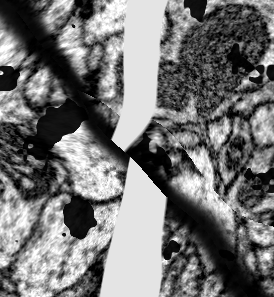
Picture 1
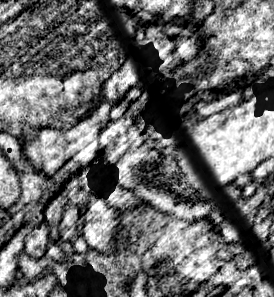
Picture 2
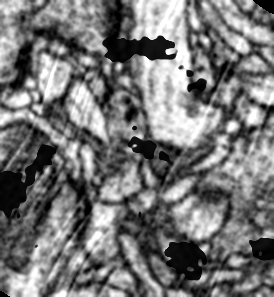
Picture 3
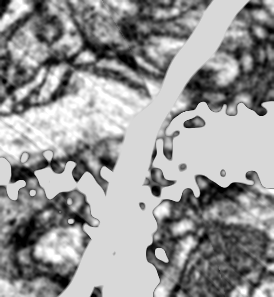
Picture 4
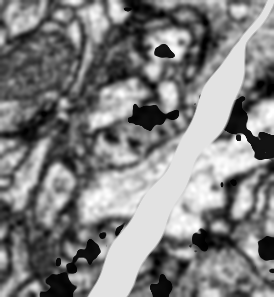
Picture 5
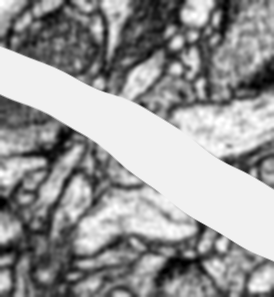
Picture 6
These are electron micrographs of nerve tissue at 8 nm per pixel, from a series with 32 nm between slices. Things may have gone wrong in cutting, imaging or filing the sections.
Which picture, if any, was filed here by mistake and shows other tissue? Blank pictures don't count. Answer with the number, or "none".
1

